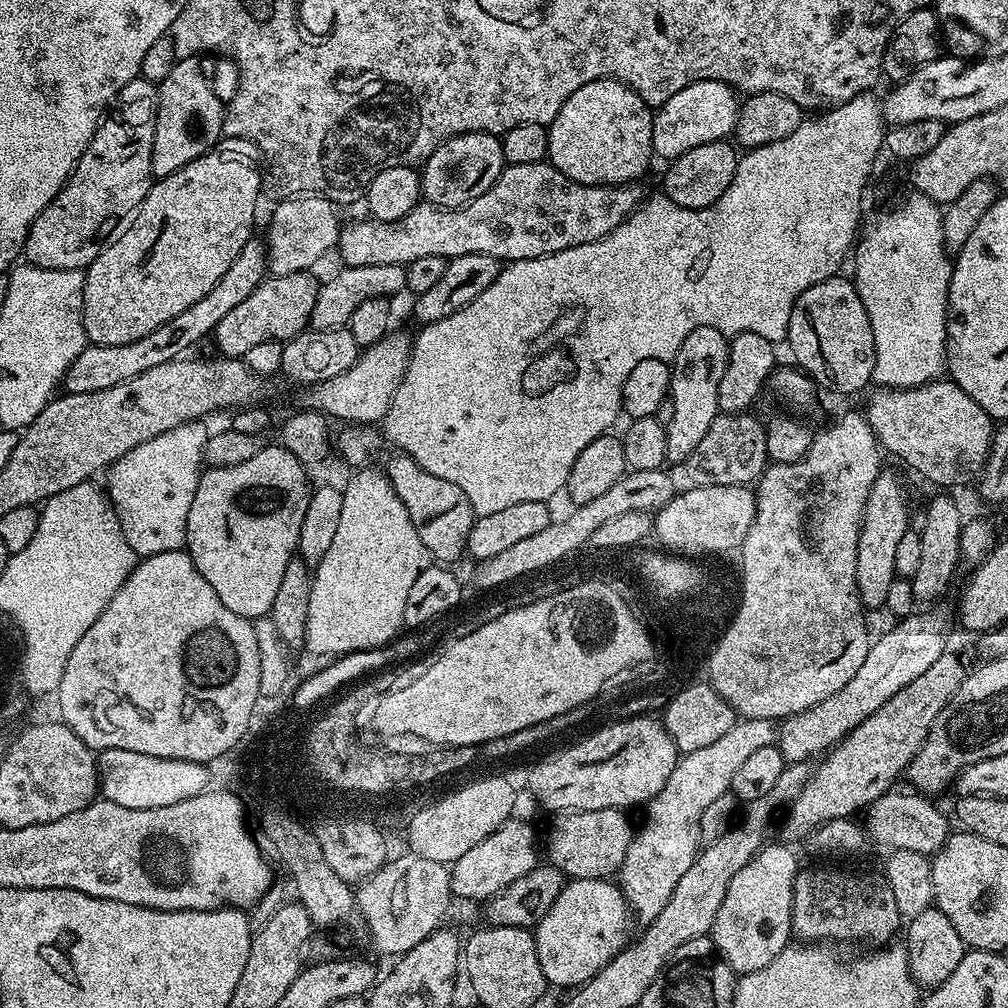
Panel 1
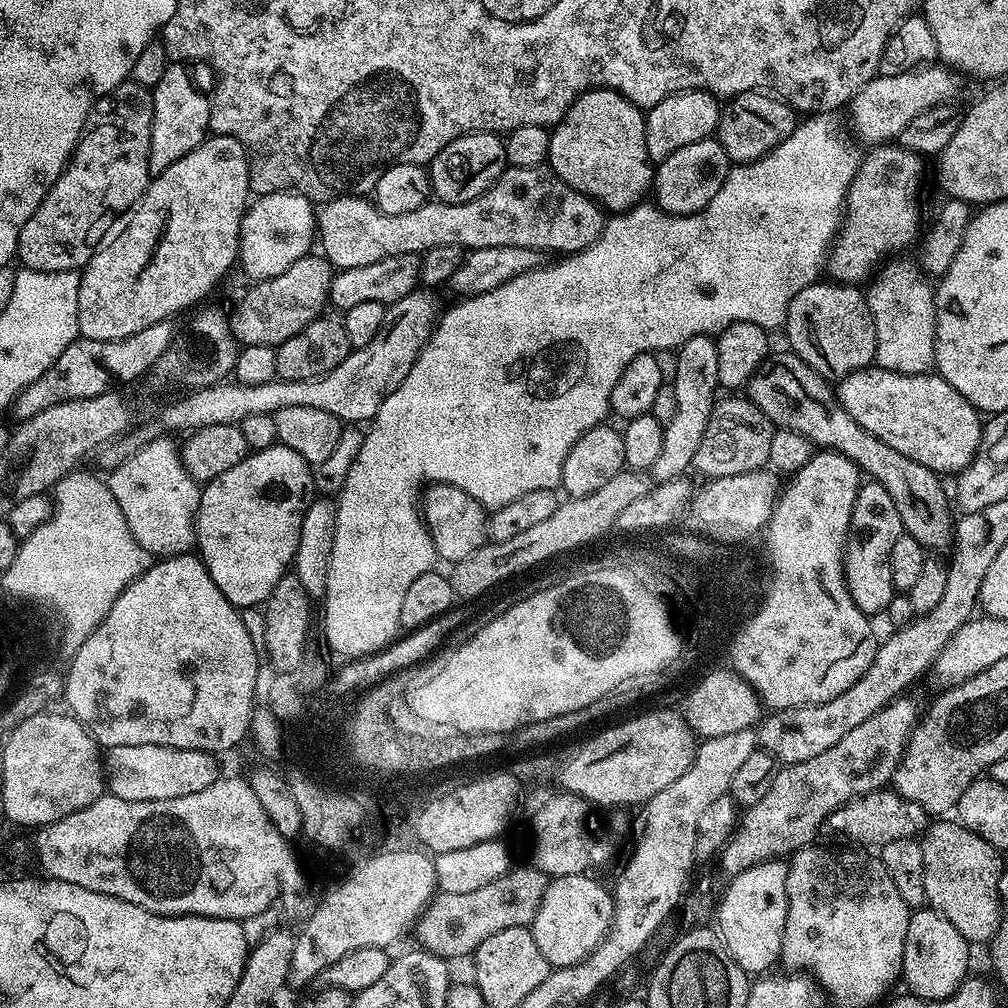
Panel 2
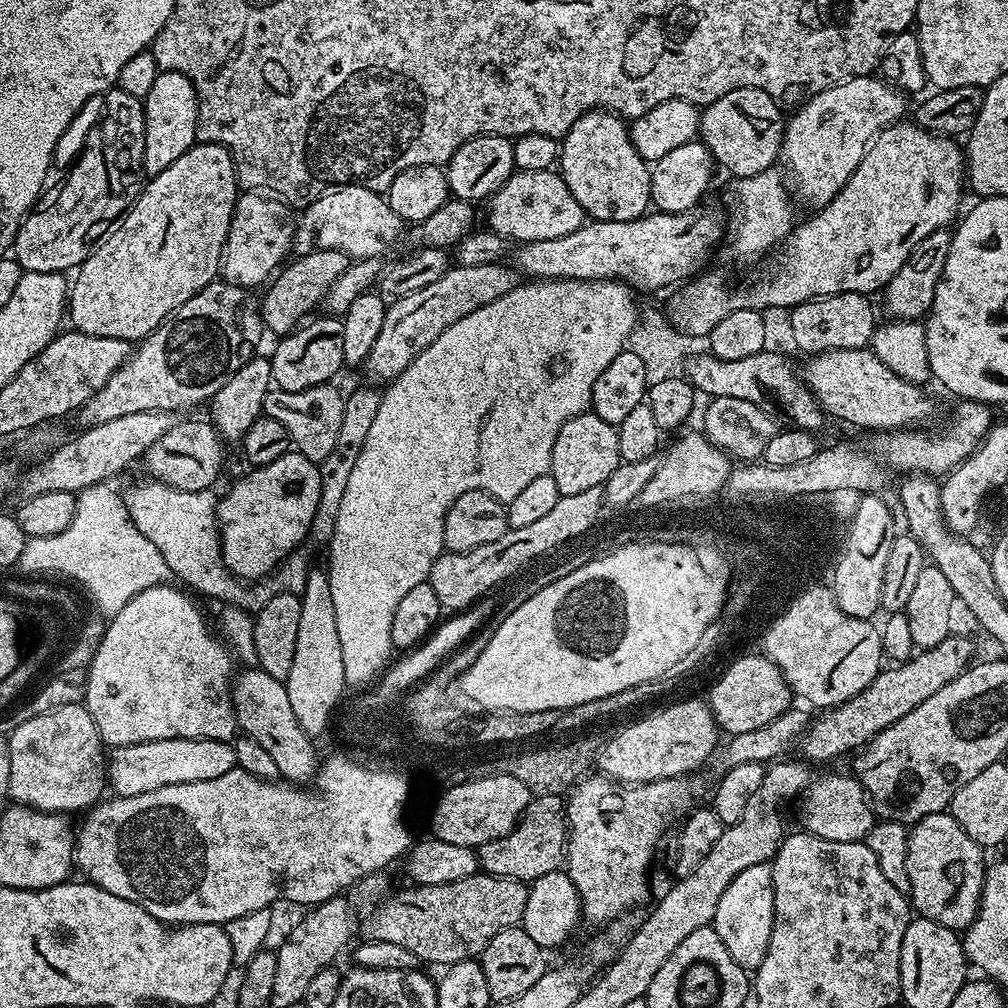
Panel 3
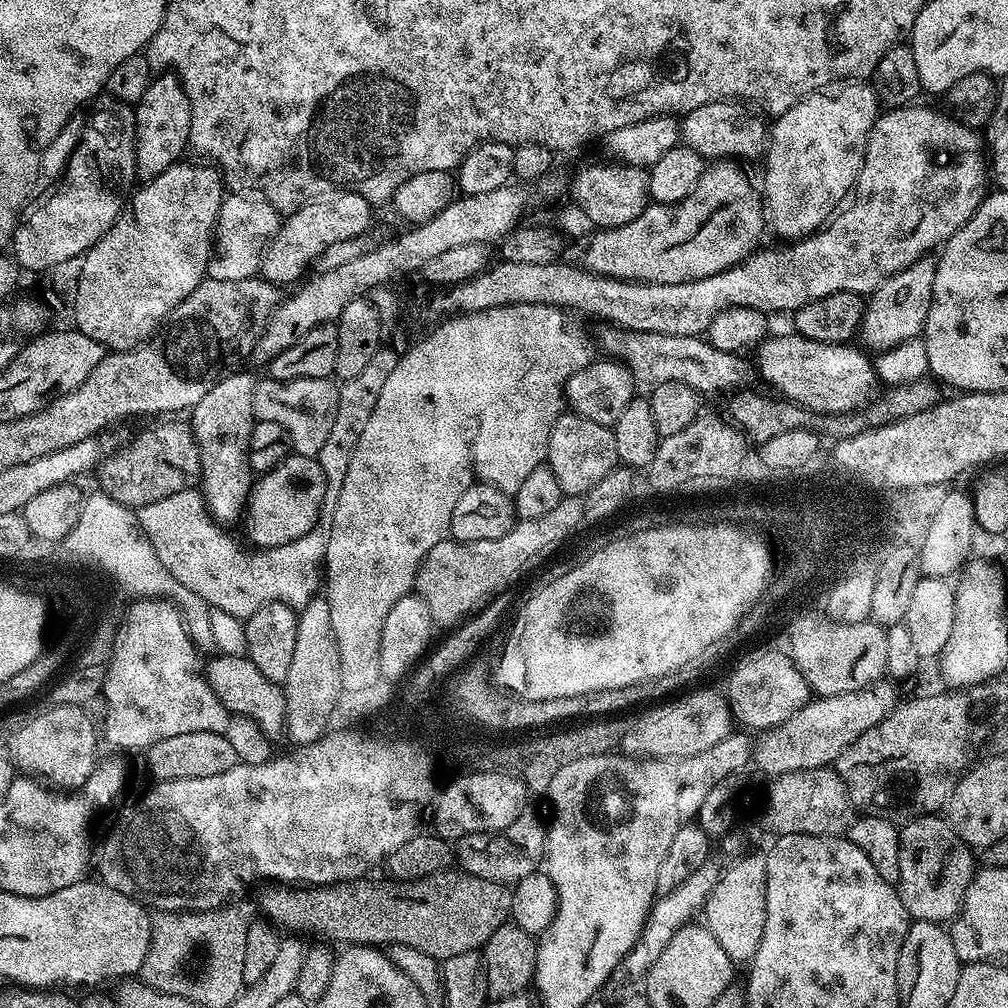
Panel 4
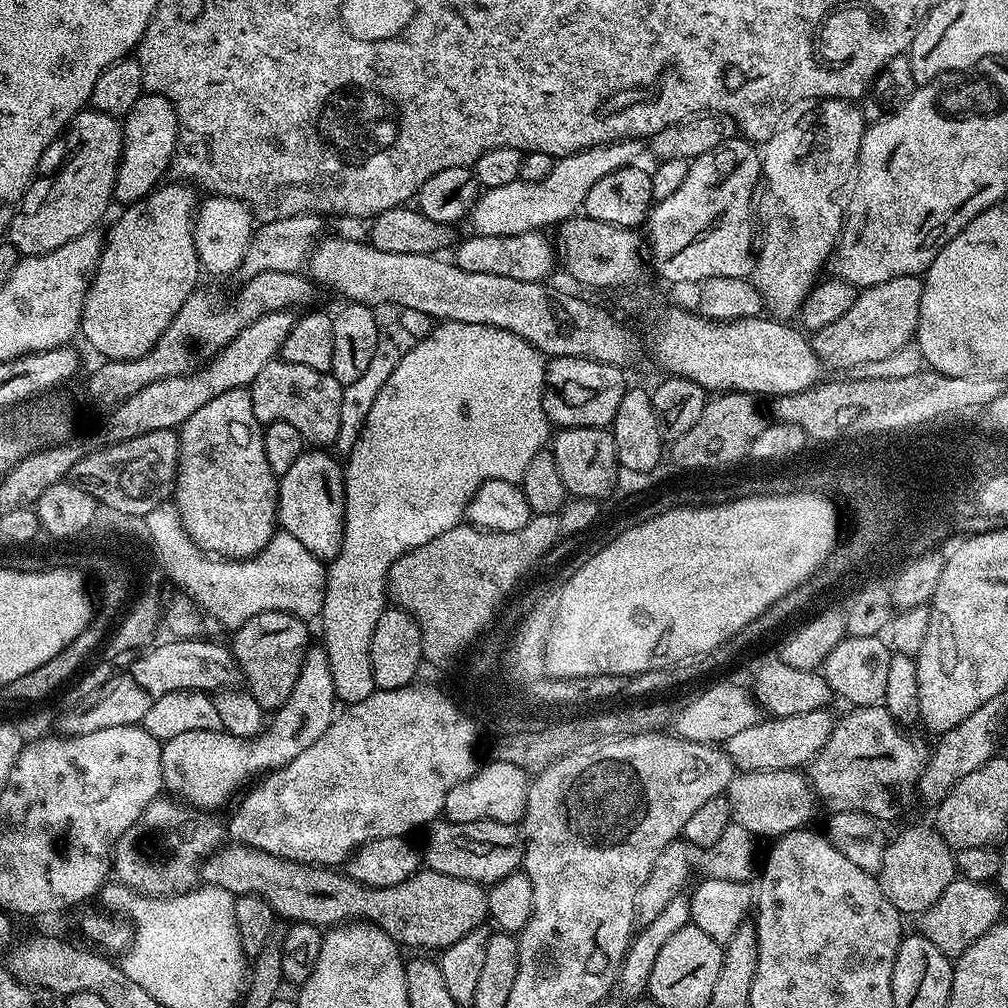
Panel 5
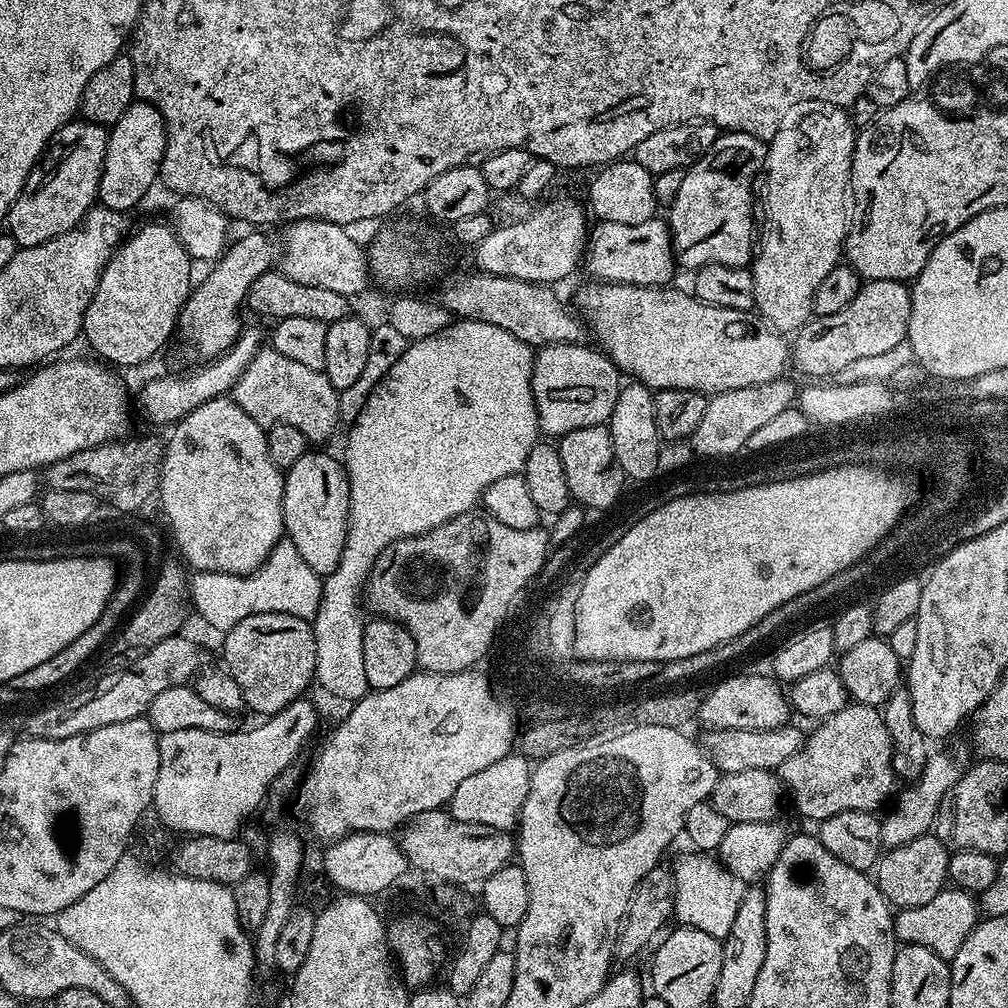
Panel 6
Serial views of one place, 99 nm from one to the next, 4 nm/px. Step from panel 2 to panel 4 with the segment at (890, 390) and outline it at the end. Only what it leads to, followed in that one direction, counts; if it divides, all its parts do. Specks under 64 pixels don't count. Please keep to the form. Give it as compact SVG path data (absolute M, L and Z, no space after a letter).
M772 334L759 345L756 364L760 367L761 378L770 387L777 388L772 390L807 411L821 414L850 414L867 400L872 384L877 383L876 369L859 347L852 348L851 343L814 342L799 334L791 335Z

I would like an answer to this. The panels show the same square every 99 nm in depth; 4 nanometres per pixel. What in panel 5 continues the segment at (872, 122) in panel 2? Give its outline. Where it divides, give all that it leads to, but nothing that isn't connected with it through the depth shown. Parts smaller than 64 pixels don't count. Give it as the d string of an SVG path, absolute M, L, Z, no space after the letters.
M829 98L811 105L809 112L797 120L781 123L776 133L762 144L762 184L768 187L764 201L759 201L758 216L764 219L764 245L759 245L754 260L754 283L762 294L765 305L773 306L775 315L786 318L799 309L806 294L817 283L820 267L829 263L836 251L836 241L844 228L846 201L850 195L856 166L860 162L860 147L866 119L850 100Z

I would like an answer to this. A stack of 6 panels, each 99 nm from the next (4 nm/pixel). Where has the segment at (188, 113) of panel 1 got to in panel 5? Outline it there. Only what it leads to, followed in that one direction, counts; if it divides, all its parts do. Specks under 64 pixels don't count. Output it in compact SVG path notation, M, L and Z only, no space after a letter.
M145 94L134 102L134 106L122 118L124 126L124 149L120 155L120 170L116 175L115 203L127 206L146 198L169 175L172 166L172 155L180 142L180 119L176 117L176 108L164 96Z

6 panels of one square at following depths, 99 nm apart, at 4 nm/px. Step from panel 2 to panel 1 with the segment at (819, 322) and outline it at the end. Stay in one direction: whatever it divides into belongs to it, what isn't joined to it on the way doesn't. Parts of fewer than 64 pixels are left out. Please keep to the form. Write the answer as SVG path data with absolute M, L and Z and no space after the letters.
M844 274L826 278L818 282L818 286L810 286L800 295L798 302L794 302L786 344L792 347L792 356L797 360L793 361L807 372L821 389L829 388L832 392L852 396L855 392L862 391L867 384L873 383L874 330L870 330L870 318L866 314L866 306L862 306L862 298L855 283L849 277L847 280Z

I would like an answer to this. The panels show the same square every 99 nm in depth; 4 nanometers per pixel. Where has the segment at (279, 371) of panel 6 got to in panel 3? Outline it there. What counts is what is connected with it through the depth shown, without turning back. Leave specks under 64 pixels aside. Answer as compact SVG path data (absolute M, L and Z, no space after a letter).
M327 383L297 392L272 390L264 400L263 415L282 422L282 426L286 426L291 447L317 462L324 460L326 454L334 450L334 442L338 442L338 430L342 427L345 393L332 387L336 386Z

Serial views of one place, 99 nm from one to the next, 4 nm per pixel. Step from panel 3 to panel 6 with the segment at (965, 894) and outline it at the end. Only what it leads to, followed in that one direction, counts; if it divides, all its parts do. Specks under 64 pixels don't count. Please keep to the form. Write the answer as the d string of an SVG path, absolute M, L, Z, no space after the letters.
M936 835L919 836L904 846L887 849L874 865L874 879L893 909L926 906L949 883L949 855L950 849Z

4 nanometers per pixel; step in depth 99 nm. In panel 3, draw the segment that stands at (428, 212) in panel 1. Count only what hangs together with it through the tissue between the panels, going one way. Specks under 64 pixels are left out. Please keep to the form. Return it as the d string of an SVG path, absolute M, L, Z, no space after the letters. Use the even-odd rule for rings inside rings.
M556 170L513 171L512 177L497 192L492 193L486 207L488 207L487 227L511 242L562 238L566 234L574 234L574 230L578 230L586 223L582 206L574 202L574 194L570 194L570 186L566 186L564 177ZM357 184L321 191L301 212L304 213L301 216L299 213L295 221L294 248L302 256L318 250L338 250L353 261L374 260L383 257L383 252L406 228L405 221L400 220L394 210L390 210L387 199L381 193Z

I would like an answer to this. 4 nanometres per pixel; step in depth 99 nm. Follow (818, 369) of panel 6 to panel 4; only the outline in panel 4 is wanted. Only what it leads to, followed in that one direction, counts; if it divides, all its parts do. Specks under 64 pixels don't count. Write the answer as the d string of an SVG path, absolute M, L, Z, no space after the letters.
M927 255L878 285L864 305L864 317L858 333L858 340L861 340L859 343L865 349L873 348L873 353L879 354L917 339L923 333L924 323L930 314L935 273L935 259Z

